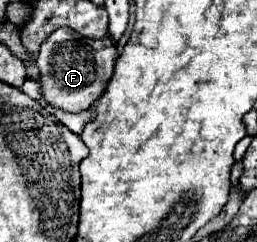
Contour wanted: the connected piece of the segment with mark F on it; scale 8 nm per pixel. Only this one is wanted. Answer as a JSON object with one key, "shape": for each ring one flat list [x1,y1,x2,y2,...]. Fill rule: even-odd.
{"shape":[[67,27,55,29,41,43,41,49,35,59,43,99,51,107,67,113,81,113,89,109,97,101,97,97,101,97,101,93,105,91,113,75,115,59,117,59,117,45,109,35,105,35,103,39,89,39]]}

